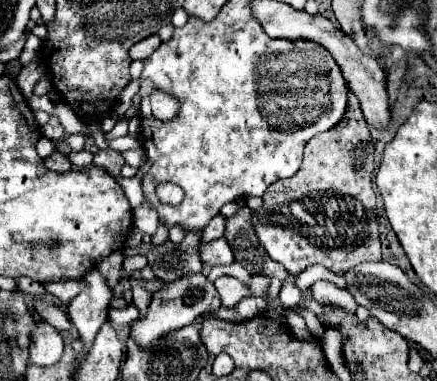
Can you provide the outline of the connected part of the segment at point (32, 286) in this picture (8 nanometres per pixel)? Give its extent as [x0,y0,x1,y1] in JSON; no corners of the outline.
[17,277,47,297]

